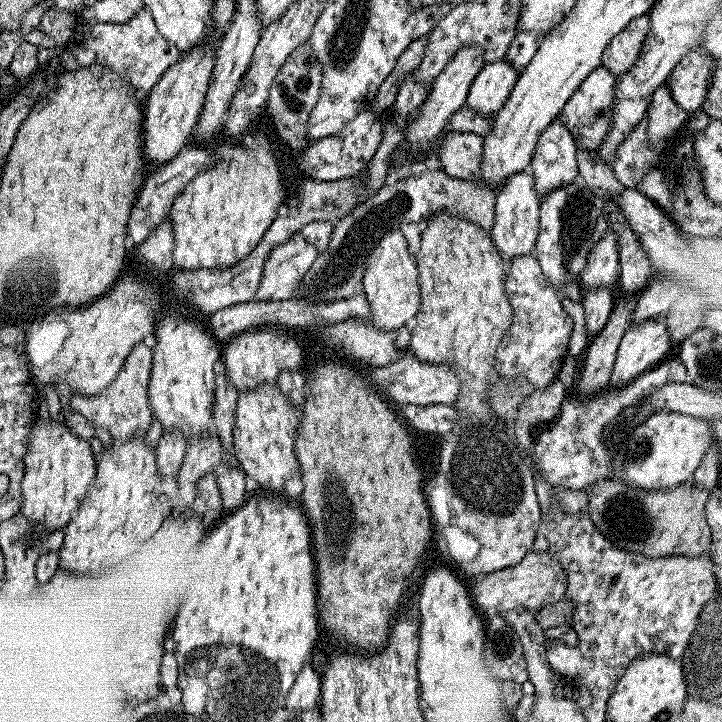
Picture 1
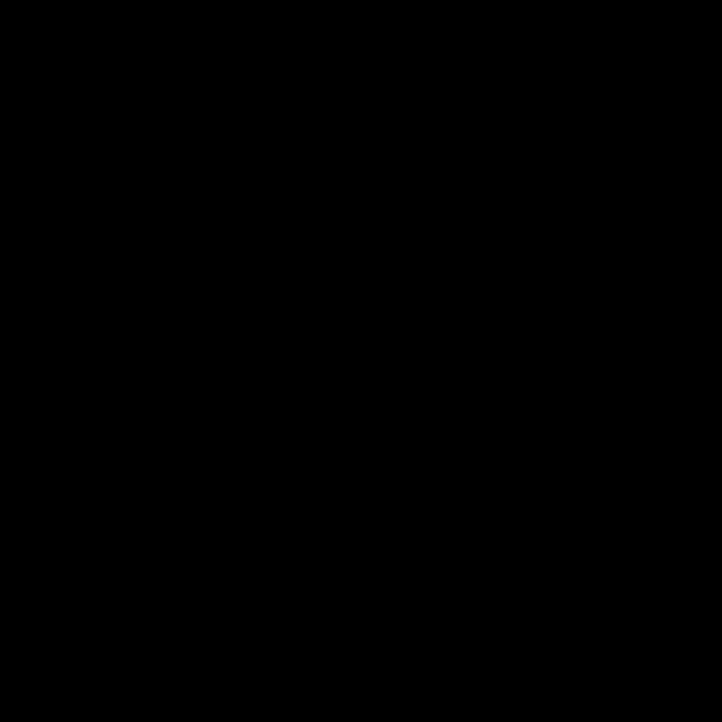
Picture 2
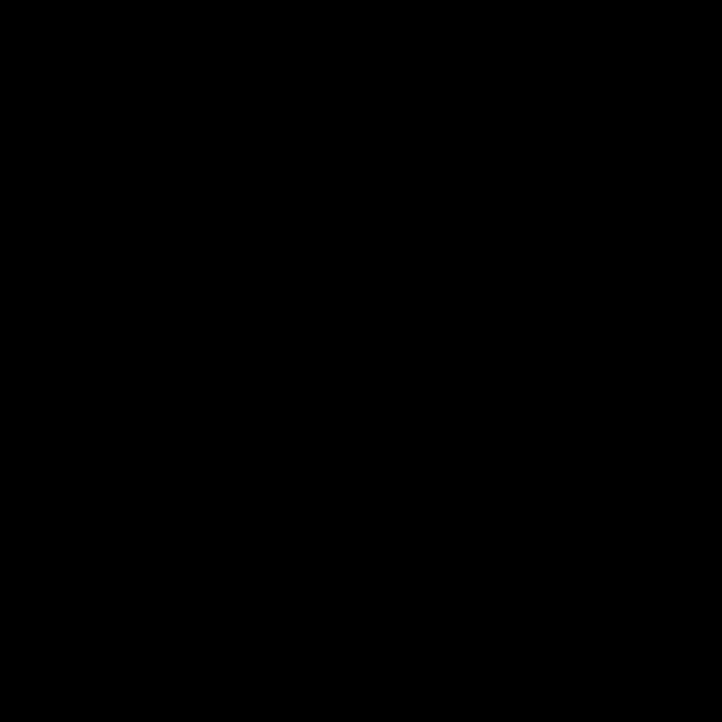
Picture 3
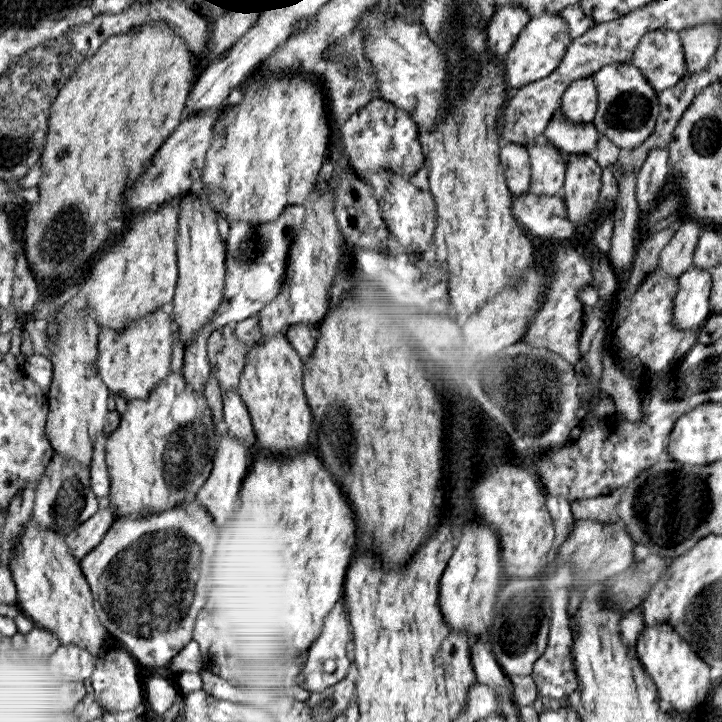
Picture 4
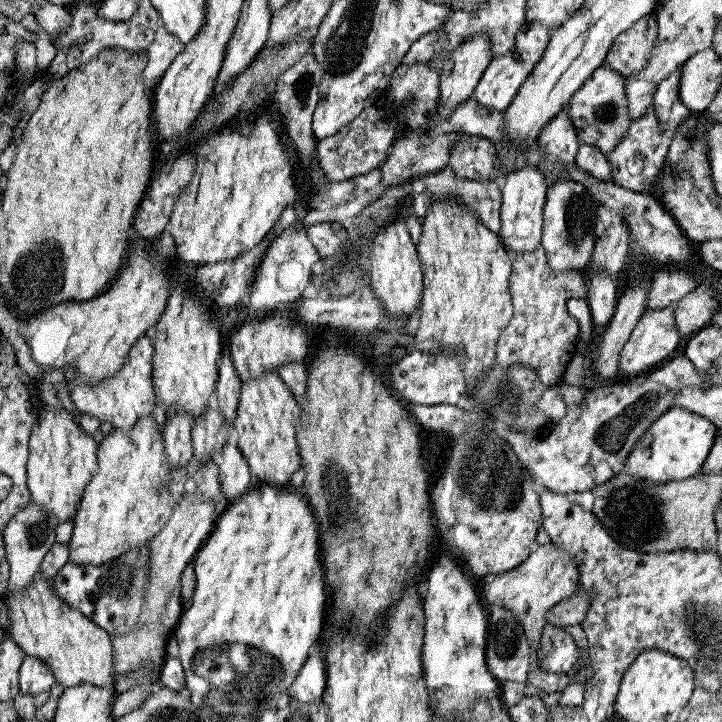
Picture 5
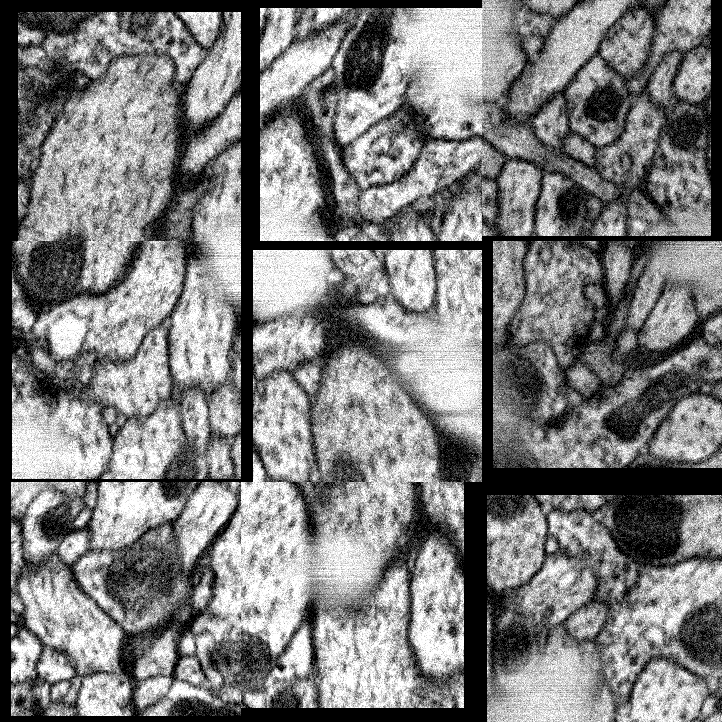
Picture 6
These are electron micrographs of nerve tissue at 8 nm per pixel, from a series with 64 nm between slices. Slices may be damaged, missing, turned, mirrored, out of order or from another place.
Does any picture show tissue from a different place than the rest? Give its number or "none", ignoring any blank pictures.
none

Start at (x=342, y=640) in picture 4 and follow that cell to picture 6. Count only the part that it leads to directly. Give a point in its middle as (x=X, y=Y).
(x=296, y=662)

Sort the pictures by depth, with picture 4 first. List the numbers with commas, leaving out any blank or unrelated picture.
4, 6, 5, 1

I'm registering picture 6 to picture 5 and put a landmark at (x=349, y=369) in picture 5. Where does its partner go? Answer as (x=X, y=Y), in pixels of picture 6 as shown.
(x=361, y=377)

